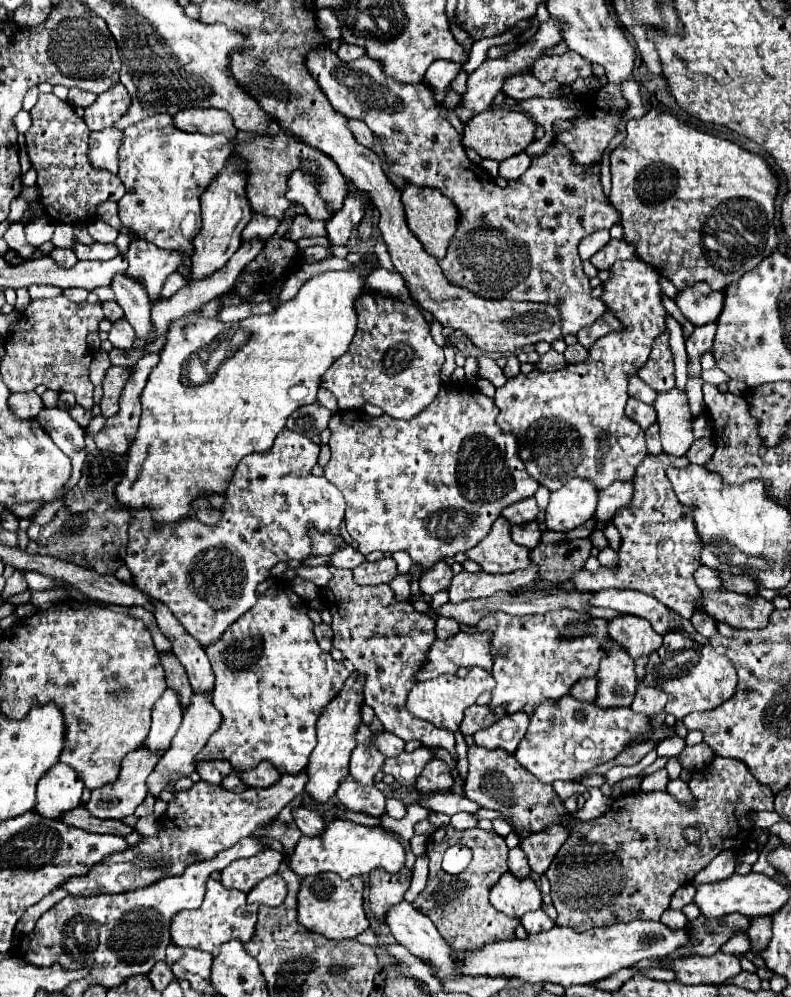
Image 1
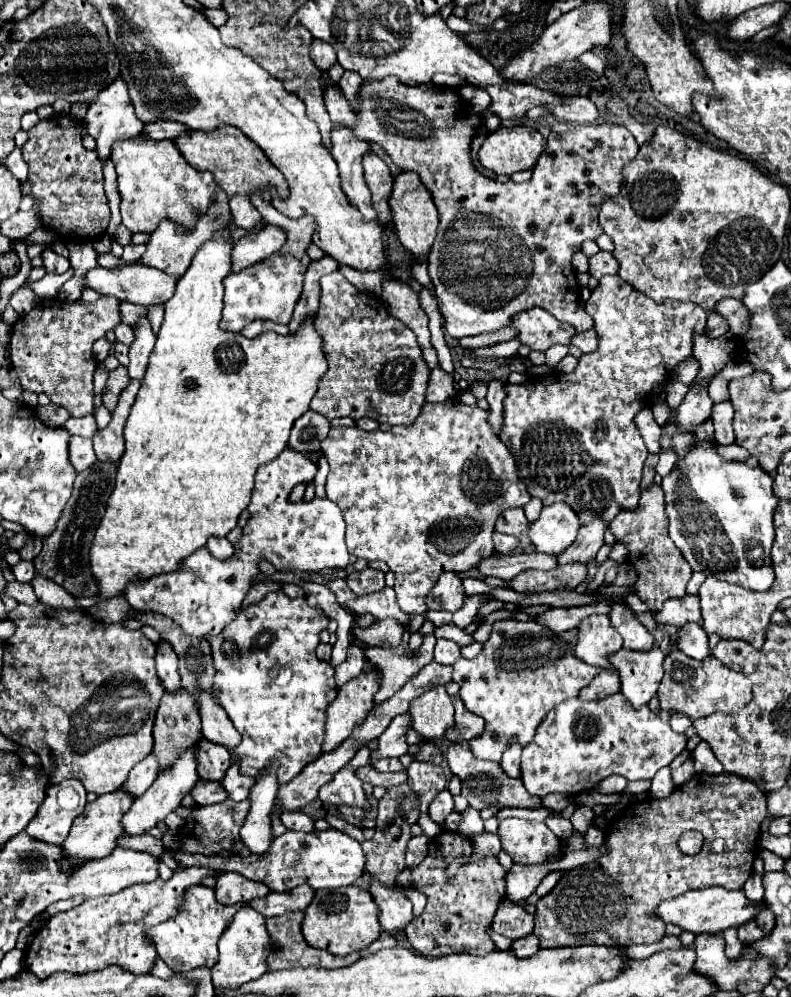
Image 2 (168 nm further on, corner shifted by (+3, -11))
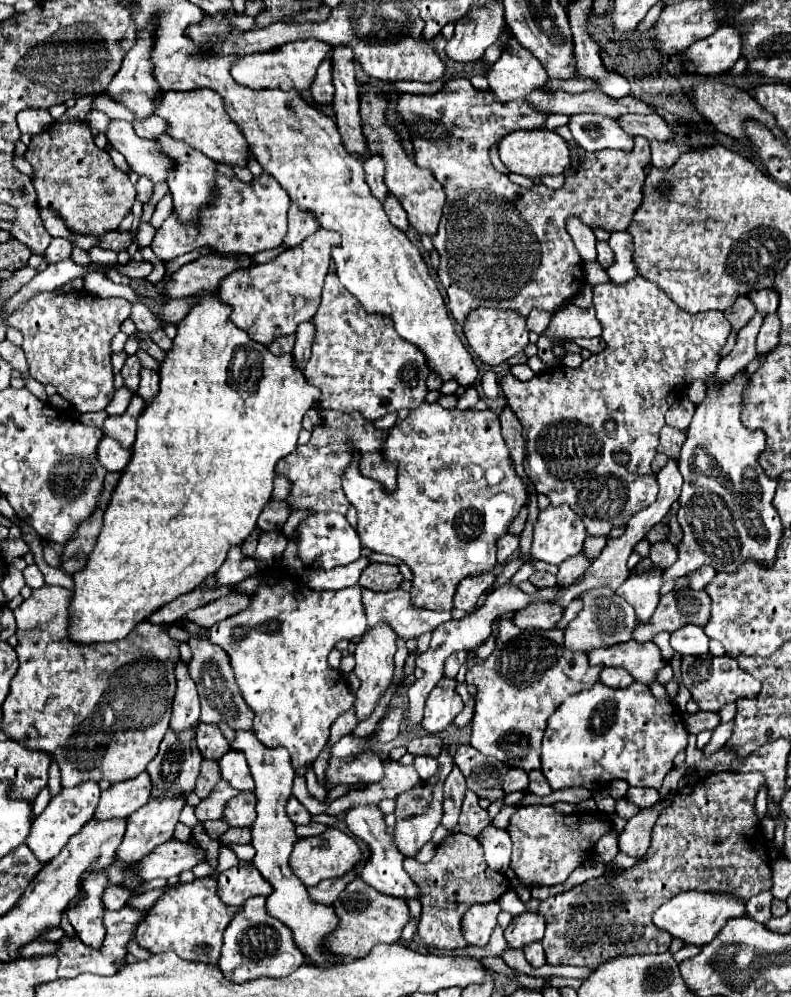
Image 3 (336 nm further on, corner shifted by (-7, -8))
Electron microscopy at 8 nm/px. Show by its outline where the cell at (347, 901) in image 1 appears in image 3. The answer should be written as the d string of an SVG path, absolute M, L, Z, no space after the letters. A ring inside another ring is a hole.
M360 877L354 879L348 889L344 889L342 897L338 897L338 901L334 903L334 909L340 917L340 925L334 931L334 937L326 941L326 945L330 945L332 953L354 959L366 957L378 943L398 943L402 929L410 921L408 903L404 899L382 895L376 889L370 889L370 885L366 885Z

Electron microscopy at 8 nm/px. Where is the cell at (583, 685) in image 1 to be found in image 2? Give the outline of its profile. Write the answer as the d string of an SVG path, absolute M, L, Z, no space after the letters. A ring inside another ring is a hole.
M600 670L600 674L592 680L592 684L588 684L586 688L580 690L578 698L580 700L602 700L606 696L612 696L620 692L620 680L618 680L618 674L616 672L606 672L606 670Z

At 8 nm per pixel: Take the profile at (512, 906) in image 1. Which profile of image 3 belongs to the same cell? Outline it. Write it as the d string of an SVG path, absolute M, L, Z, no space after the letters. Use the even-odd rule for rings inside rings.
M522 913L512 919L512 923L504 931L506 943L512 949L522 949L534 941L542 941L544 937L544 921L538 913Z

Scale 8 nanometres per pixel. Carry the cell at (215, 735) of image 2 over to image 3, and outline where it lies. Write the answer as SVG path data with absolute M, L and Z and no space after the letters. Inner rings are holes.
M236 731L236 739L232 743L232 749L238 749L246 755L248 767L250 767L252 777L256 781L254 793L258 797L258 803L256 803L258 817L252 823L252 847L256 849L252 863L274 889L266 897L266 911L272 917L280 919L286 927L290 927L294 943L304 953L304 957L308 957L318 969L328 969L334 965L334 955L328 951L324 941L338 927L338 915L336 915L334 907L312 901L308 897L306 887L292 873L292 869L288 865L288 857L292 853L292 847L298 841L298 837L294 833L294 823L286 817L286 809L284 809L286 801L292 793L292 781L296 775L292 765L290 765L290 755L282 747L266 749L250 731L242 731L242 733Z

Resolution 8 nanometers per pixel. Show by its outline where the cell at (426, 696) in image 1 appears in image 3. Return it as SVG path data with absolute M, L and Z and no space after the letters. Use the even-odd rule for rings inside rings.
M444 677L442 681L438 681L438 685L432 689L426 701L422 727L428 733L440 733L454 721L454 717L460 711L462 711L462 697L456 693L456 681Z

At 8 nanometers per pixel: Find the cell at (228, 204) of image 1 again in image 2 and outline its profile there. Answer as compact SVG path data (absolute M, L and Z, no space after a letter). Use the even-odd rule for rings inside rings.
M226 224L220 230L216 230L210 240L206 240L204 244L198 246L188 272L176 284L176 292L174 292L172 300L168 300L164 304L164 308L166 308L164 322L162 322L162 328L158 332L156 346L152 350L152 358L150 358L146 376L142 378L140 392L136 396L136 402L132 406L130 418L128 418L126 428L124 428L126 452L124 452L124 456L120 458L120 464L118 464L120 472L116 476L114 490L112 490L112 494L108 498L106 514L100 520L100 526L98 526L96 536L94 536L94 544L90 548L90 556L92 556L90 564L92 564L94 576L98 578L102 598L122 594L126 582L130 578L134 578L134 576L150 578L150 576L156 576L156 574L162 574L162 572L176 570L178 562L184 560L184 556L192 554L196 548L206 546L208 536L226 536L236 526L236 520L238 520L240 512L248 506L248 500L250 500L250 494L252 494L252 488L254 488L256 468L262 466L262 464L272 462L288 446L288 434L290 434L292 424L310 408L310 400L316 394L318 382L328 372L324 340L316 332L316 316L308 316L294 334L286 334L286 336L280 336L276 332L262 332L256 338L244 338L242 334L234 334L234 332L226 332L226 330L218 328L218 318L220 318L220 310L222 310L222 280L232 270L232 256L230 256L232 250L234 250L232 226Z

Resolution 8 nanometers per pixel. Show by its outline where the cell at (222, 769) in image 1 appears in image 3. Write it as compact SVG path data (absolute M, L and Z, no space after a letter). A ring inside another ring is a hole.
M198 723L196 725L196 743L200 747L200 753L204 759L214 759L218 761L224 753L230 751L228 741L224 739L222 731L218 729L218 725L206 725L206 723Z

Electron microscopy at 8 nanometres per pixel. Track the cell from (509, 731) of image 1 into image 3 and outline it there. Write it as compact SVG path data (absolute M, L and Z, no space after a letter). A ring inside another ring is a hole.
M532 771L532 773L530 773L530 785L528 785L528 791L534 793L534 795L538 795L538 797L546 797L546 795L552 793L552 789L550 789L546 777L544 777L540 771Z

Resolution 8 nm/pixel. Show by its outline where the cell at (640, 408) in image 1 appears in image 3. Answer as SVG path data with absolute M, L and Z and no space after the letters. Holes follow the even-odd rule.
M664 427L660 431L660 445L658 445L658 453L666 453L670 459L678 459L682 441L686 439L686 435L674 427Z

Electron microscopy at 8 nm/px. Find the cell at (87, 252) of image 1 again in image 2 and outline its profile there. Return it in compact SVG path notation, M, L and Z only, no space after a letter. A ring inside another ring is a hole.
M142 244L142 246L124 246L124 254L120 256L120 260L126 262L126 264L136 262L142 252L144 252L144 244Z

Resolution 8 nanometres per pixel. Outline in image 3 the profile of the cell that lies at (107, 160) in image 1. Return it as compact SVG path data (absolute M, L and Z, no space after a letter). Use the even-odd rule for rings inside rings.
M152 23L138 31L140 41L136 41L134 47L126 53L120 71L116 73L116 77L108 85L108 97L114 99L116 103L128 107L136 115L136 121L142 121L142 119L146 119L146 117L150 117L154 113L154 101L152 99L158 97L158 93L160 93L160 85L158 85L156 77L152 75L154 73L154 63L152 63L154 43L150 39L154 37L154 31L156 31L156 27Z

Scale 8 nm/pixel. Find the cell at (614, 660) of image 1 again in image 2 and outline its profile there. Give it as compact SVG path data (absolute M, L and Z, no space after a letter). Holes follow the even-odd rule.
M590 616L588 620L580 622L578 630L580 640L574 648L574 656L584 660L586 664L594 664L610 672L616 672L616 668L610 664L610 656L622 648L622 640L618 632L610 626L610 618Z

